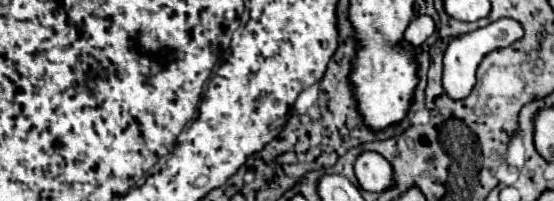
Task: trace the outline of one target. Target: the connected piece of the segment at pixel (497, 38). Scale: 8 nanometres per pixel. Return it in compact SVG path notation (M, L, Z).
M498 19L482 29L458 35L454 39L450 39L446 51L444 51L444 77L442 77L442 85L444 91L452 97L452 99L464 99L470 95L472 87L476 85L476 69L480 65L480 61L484 59L484 55L488 51L494 51L498 47L508 47L512 45L516 39L522 37L522 27L518 21L514 19Z

